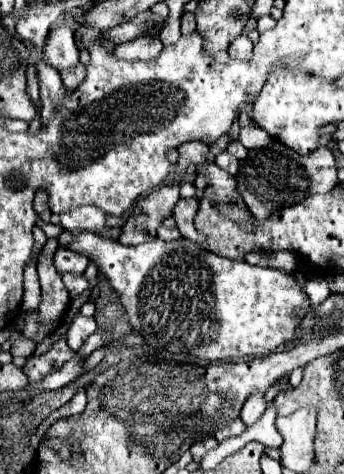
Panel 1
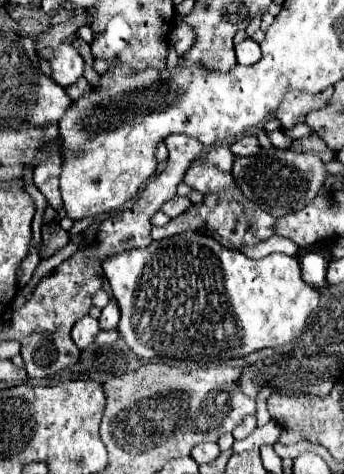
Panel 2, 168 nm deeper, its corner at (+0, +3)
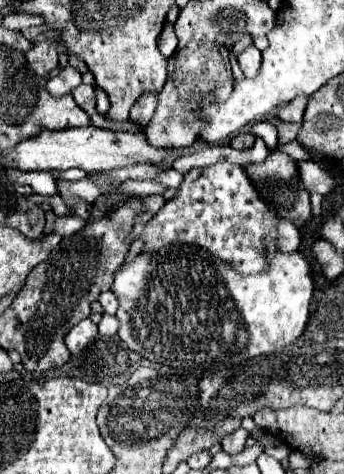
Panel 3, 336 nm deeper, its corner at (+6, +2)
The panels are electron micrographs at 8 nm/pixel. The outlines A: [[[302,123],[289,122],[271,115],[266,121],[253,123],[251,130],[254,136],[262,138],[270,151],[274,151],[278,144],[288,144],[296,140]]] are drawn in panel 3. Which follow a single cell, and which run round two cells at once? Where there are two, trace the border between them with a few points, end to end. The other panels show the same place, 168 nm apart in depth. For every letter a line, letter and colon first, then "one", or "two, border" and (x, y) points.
A: two, border (265, 121), (268, 121), (277, 130), (277, 141), (279, 143)

